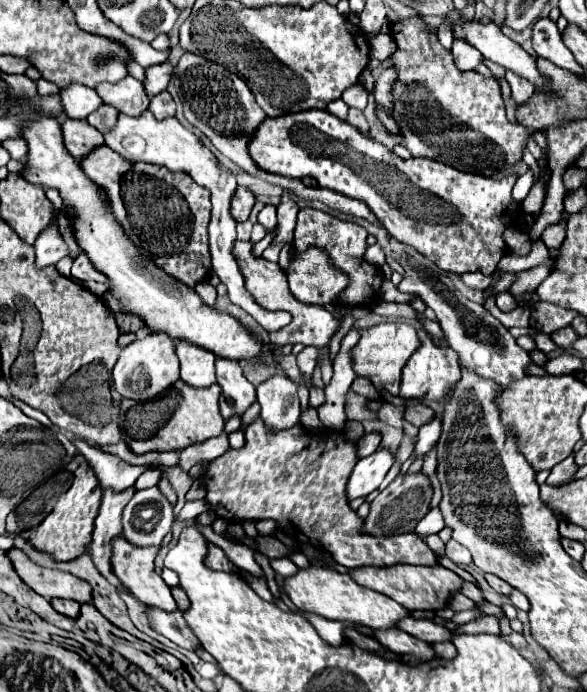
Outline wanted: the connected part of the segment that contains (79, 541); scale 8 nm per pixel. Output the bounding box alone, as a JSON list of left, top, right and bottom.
[30,453,102,561]

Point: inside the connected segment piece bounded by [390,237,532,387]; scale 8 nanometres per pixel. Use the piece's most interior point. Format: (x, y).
(484, 345)

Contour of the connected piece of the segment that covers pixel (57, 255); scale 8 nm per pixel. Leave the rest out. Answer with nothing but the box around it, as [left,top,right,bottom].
[36,225,70,267]

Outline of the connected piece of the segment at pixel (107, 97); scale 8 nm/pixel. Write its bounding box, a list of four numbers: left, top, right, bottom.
[96,75,150,117]

